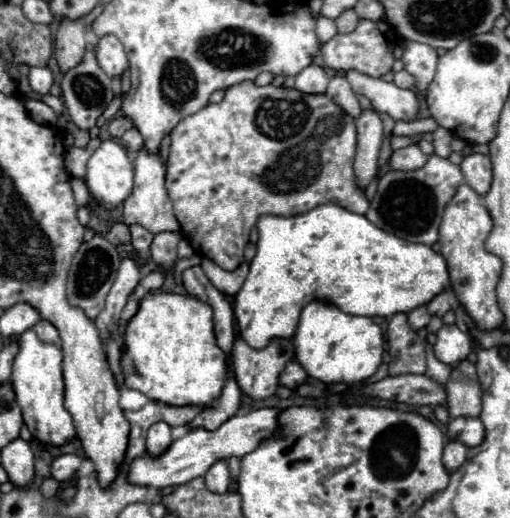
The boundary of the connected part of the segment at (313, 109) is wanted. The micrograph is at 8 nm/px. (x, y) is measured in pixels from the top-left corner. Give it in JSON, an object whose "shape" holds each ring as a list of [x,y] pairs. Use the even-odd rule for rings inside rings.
{"shape":[[[251,81],[233,85],[227,89],[225,99],[217,105],[207,105],[205,109],[197,111],[195,115],[179,121],[179,125],[171,131],[171,147],[169,147],[169,157],[167,157],[167,193],[173,201],[175,217],[181,225],[181,231],[185,239],[193,245],[197,255],[207,257],[215,261],[221,269],[225,271],[235,271],[243,263],[243,249],[249,241],[249,233],[257,219],[261,215],[281,215],[281,217],[291,217],[291,215],[301,215],[305,211],[311,211],[313,207],[319,207],[321,203],[337,203],[339,207],[345,207],[347,211],[353,213],[365,213],[369,207],[369,201],[365,199],[363,189],[355,185],[353,177],[353,157],[355,157],[355,123],[341,107],[337,107],[327,95],[305,95],[295,89],[285,89],[285,87],[257,87]]]}

